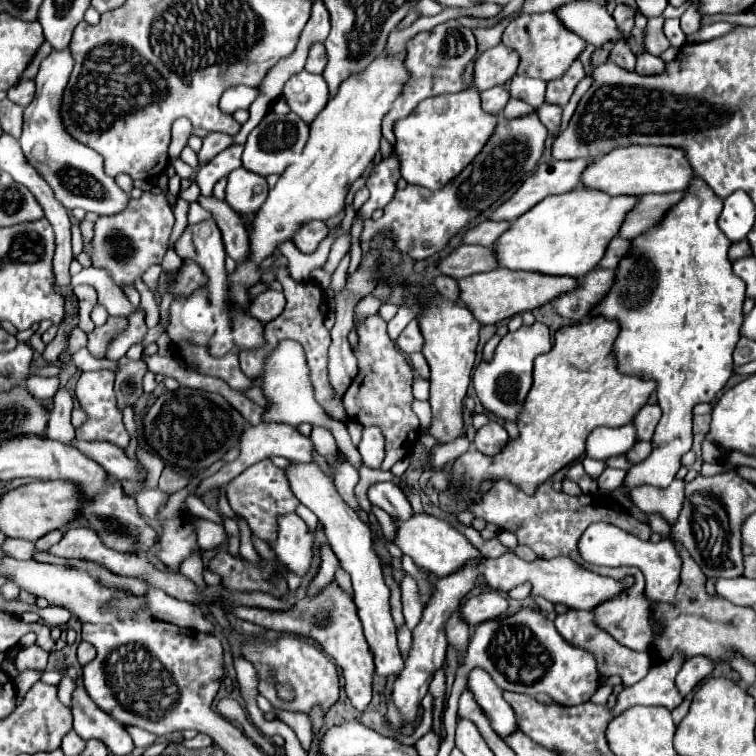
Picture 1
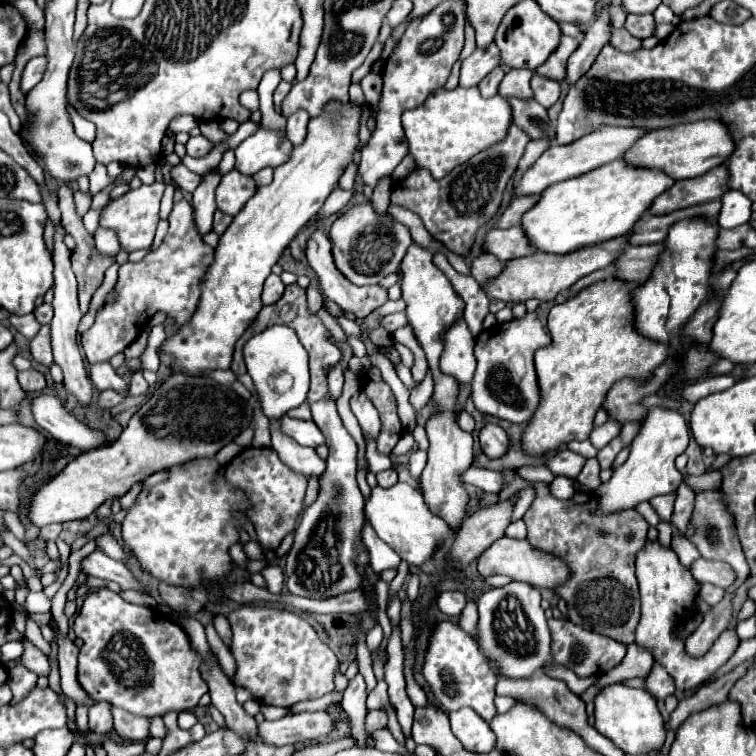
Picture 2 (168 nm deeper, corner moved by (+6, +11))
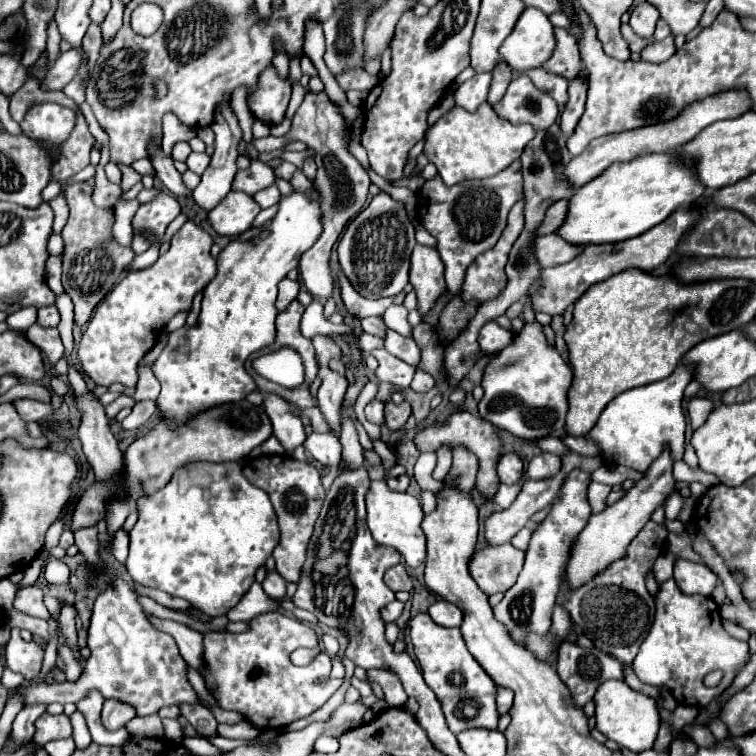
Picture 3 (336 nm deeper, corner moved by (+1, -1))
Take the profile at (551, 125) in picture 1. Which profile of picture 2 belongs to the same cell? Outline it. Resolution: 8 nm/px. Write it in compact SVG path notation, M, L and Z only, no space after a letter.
M534 72L532 90L534 90L536 102L544 104L544 108L550 108L560 96L560 82L556 82L552 78L546 78L546 76L540 76L540 74Z

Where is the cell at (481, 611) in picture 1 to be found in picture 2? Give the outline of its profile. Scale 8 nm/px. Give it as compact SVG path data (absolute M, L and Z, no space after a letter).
M454 590L454 592L442 592L438 598L436 598L436 606L440 608L440 612L444 612L446 616L458 616L462 610L464 610L464 606L466 606L466 594L464 592L458 592L458 590Z

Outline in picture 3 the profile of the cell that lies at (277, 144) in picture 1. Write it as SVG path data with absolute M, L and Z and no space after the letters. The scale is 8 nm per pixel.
M251 160L247 170L239 170L235 180L233 180L233 190L241 190L247 192L249 196L253 196L255 192L271 186L275 182L275 170L259 160Z

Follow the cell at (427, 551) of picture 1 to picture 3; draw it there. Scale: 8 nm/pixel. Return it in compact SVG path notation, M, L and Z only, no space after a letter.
M373 480L365 496L365 502L367 502L367 526L375 542L381 546L395 548L405 560L405 564L409 564L411 568L421 566L425 562L425 534L421 530L423 510L419 500L407 492L389 490L385 480Z

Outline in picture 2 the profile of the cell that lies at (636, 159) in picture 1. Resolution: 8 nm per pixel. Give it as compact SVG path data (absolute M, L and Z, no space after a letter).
M696 120L686 124L676 124L670 128L652 130L644 140L638 140L632 146L632 152L624 156L624 160L632 166L650 166L656 170L664 170L674 180L686 180L696 178L708 172L714 166L724 164L732 152L736 150L736 142L732 138L732 132L722 120Z

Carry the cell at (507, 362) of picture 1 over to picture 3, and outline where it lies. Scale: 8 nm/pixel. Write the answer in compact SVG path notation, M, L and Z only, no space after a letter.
M525 324L513 342L485 366L481 380L485 394L479 402L479 416L525 440L561 436L567 414L569 384L571 368L547 342L545 334L541 332L541 324Z

